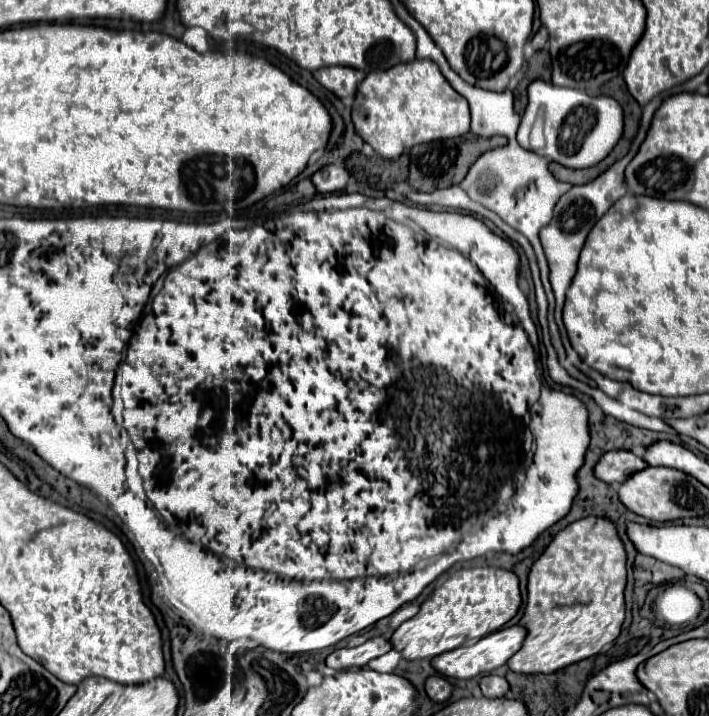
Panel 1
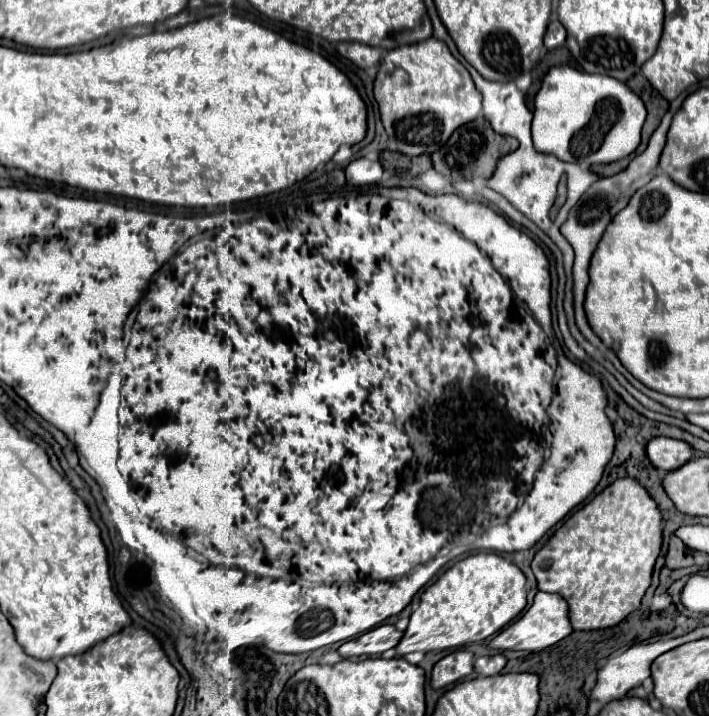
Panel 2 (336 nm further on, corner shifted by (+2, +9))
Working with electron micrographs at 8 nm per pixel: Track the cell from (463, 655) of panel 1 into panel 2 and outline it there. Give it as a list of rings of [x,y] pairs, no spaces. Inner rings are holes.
[[[538,591],[534,597],[534,605],[512,625],[508,625],[506,629],[502,629],[500,633],[496,633],[492,639],[486,641],[486,647],[490,649],[498,649],[498,651],[506,651],[506,649],[514,649],[514,651],[542,651],[554,643],[558,643],[560,639],[564,639],[566,635],[572,633],[570,621],[568,621],[568,605],[560,595],[550,595],[550,593],[542,593]]]

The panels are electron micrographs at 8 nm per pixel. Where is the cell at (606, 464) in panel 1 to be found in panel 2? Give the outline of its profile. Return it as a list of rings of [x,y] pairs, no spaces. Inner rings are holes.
[[[654,437],[646,445],[646,457],[656,469],[670,471],[684,465],[690,459],[690,445],[670,437]]]

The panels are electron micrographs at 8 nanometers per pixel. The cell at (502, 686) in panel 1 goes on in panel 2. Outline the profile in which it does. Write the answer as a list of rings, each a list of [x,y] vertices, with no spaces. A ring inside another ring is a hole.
[[[498,653],[498,655],[488,655],[488,657],[480,657],[476,659],[474,663],[474,671],[482,677],[490,677],[490,675],[496,675],[504,669],[506,665],[506,659]]]

